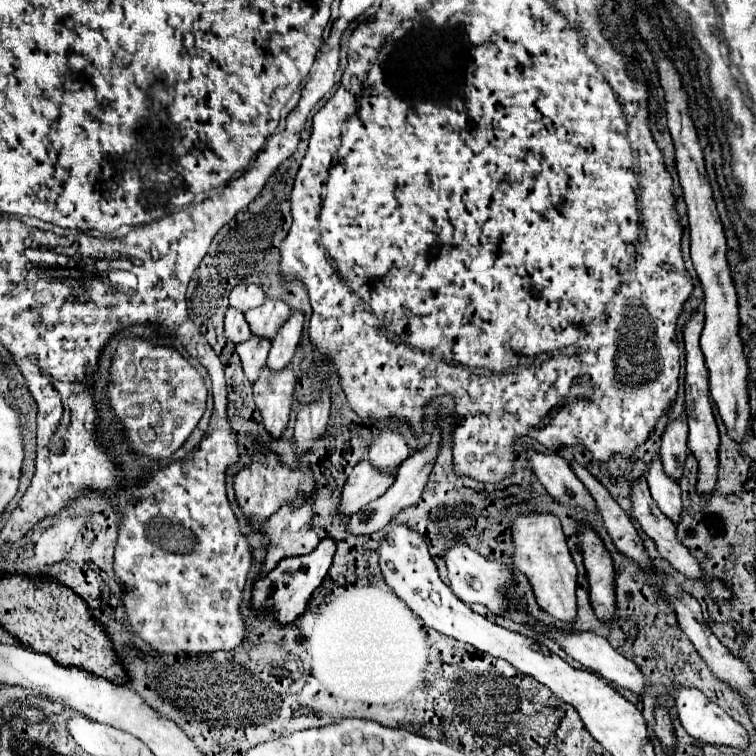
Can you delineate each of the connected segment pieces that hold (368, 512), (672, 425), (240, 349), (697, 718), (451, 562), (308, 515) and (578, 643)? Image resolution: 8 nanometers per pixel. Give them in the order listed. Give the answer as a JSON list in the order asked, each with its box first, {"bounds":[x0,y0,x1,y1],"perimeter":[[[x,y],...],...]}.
[{"bounds":[348,418,442,534],"perimeter":[[[438,418],[436,422],[438,426],[434,428],[434,434],[432,434],[432,442],[422,450],[422,452],[416,452],[412,454],[408,460],[402,462],[400,470],[398,470],[398,476],[396,476],[396,482],[374,502],[366,504],[364,508],[360,508],[356,514],[350,516],[350,522],[348,522],[348,528],[352,534],[372,534],[376,530],[382,530],[384,526],[388,526],[392,522],[392,518],[406,506],[412,506],[416,504],[416,500],[420,498],[422,490],[424,490],[424,484],[434,468],[434,462],[436,462],[436,456],[438,456],[438,450],[440,450],[440,424],[442,424],[442,418]]]},{"bounds":[660,418,688,480],"perimeter":[[[684,418],[670,420],[664,434],[662,434],[660,456],[662,456],[664,472],[668,472],[668,476],[674,480],[680,478],[682,466],[684,466],[684,460],[688,454],[686,438],[688,438],[688,426],[686,426]]]},{"bounds":[236,336,270,382],"perimeter":[[[250,336],[244,344],[236,346],[236,352],[238,352],[240,360],[242,360],[244,374],[246,374],[246,378],[250,382],[256,382],[260,368],[266,364],[268,350],[270,350],[270,342],[260,340],[258,336]]]},{"bounds":[668,686,748,748],"perimeter":[[[674,686],[668,690],[668,696],[674,700],[680,724],[692,738],[696,738],[700,742],[708,742],[708,744],[728,744],[728,746],[736,746],[736,748],[748,746],[748,732],[736,720],[732,720],[718,704],[708,700],[698,688]]]},{"bounds":[444,542,526,622],"perimeter":[[[456,542],[444,550],[444,562],[448,568],[448,580],[450,580],[450,590],[466,604],[482,604],[488,606],[490,612],[496,614],[510,614],[514,622],[526,622],[526,616],[522,612],[514,612],[508,602],[506,602],[506,586],[512,582],[512,572],[504,570],[502,564],[486,560],[478,552],[474,552],[468,544]]]},{"bounds":[264,492,320,572],"perimeter":[[[314,492],[300,506],[284,504],[276,514],[264,524],[268,534],[268,556],[264,560],[264,570],[270,572],[286,556],[308,554],[320,542],[318,528],[312,524],[314,518]]]},{"bounds":[540,628,648,694],"perimeter":[[[540,628],[540,632],[544,632],[546,636],[554,638],[564,650],[568,656],[572,656],[576,662],[580,662],[582,666],[590,668],[592,672],[596,672],[598,676],[602,676],[604,680],[608,680],[610,684],[616,684],[616,686],[622,686],[622,688],[628,688],[632,690],[634,694],[644,694],[646,688],[648,688],[648,678],[642,674],[640,668],[636,668],[636,664],[628,658],[624,658],[620,652],[616,652],[602,636],[594,634],[594,632],[582,632],[582,634],[562,634],[562,632],[556,632],[552,628]]]}]

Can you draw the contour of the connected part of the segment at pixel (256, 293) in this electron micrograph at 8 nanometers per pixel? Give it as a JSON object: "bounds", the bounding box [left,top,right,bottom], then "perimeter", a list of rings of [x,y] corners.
{"bounds":[230,282,264,312],"perimeter":[[[240,282],[238,286],[234,286],[234,290],[230,292],[230,306],[246,312],[250,308],[256,308],[264,302],[264,290],[260,288],[260,284],[252,284],[252,282]]]}

